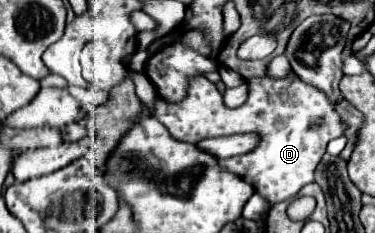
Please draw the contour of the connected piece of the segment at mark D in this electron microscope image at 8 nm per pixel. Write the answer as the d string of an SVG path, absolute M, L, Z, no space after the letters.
M294 73L286 79L256 77L246 82L249 86L248 101L238 109L226 109L218 89L214 89L210 81L200 75L190 77L188 91L182 101L170 103L156 95L152 117L156 117L174 139L188 143L248 131L262 133L258 149L219 160L219 163L228 171L240 175L246 183L254 185L256 193L260 193L270 205L276 205L294 197L304 185L314 181L314 169L326 151L326 143L340 137L344 125L334 111L334 103L312 85L298 81Z

